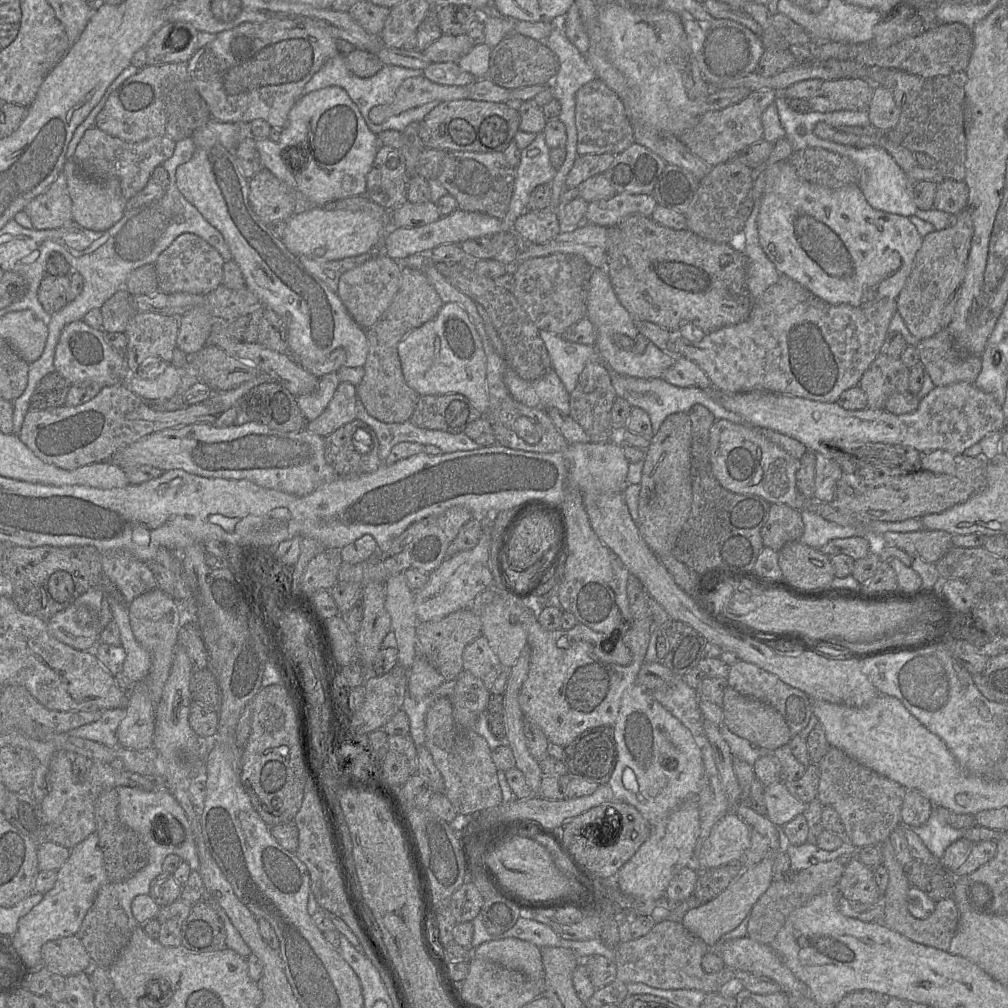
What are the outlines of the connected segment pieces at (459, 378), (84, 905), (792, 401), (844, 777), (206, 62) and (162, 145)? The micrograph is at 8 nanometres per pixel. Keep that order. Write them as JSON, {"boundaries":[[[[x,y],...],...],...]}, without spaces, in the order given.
{"boundaries":[[[[444,303],[432,320],[409,332],[397,349],[403,377],[418,395],[460,394],[486,414],[486,355],[479,333],[460,304]]],[[[93,832],[70,850],[68,859],[57,871],[53,888],[18,921],[17,931],[11,936],[10,944],[31,970],[42,965],[41,949],[45,943],[77,934],[98,890],[107,882],[98,836]]],[[[969,382],[935,386],[920,397],[915,411],[900,415],[870,407],[846,410],[837,402],[818,402],[764,391],[727,393],[711,388],[709,392],[725,409],[740,415],[746,424],[789,436],[805,445],[807,451],[820,453],[834,461],[838,460],[837,457],[842,457],[842,450],[851,454],[852,449],[865,443],[867,445],[864,446],[876,451],[882,450],[882,447],[871,444],[912,447],[919,453],[940,449],[963,454],[985,436],[1004,430],[1006,425],[1002,406],[994,396]]],[[[830,747],[817,765],[820,772],[818,799],[838,813],[845,827],[845,836],[856,848],[877,845],[889,839],[901,823],[901,809],[906,788],[858,763],[842,750]]],[[[273,19],[265,22],[245,22],[217,34],[217,38],[196,50],[187,61],[189,75],[206,101],[212,119],[224,123],[250,124],[261,119],[271,127],[284,128],[289,112],[303,95],[307,82],[331,58],[339,55],[337,40],[327,31],[306,22]]],[[[92,127],[85,131],[73,159],[81,171],[91,179],[98,181],[118,179],[121,193],[127,201],[146,186],[154,169],[168,160],[173,155],[174,149],[175,142],[165,136],[129,143]]]]}

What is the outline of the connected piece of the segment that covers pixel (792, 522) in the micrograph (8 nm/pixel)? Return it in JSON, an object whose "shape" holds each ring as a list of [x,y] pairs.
{"shape":[[[771,504],[768,519],[761,529],[765,547],[779,551],[786,544],[799,541],[804,524],[799,510],[786,504]]]}

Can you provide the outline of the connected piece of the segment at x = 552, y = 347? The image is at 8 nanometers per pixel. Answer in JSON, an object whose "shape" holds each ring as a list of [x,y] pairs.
{"shape":[[[539,330],[539,335],[546,346],[552,369],[568,393],[575,389],[579,375],[588,362],[603,362],[595,344],[576,344],[544,330]]]}

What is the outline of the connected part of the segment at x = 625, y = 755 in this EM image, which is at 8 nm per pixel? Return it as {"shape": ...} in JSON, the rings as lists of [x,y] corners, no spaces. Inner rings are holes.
{"shape":[[[633,684],[621,699],[613,724],[615,763],[607,784],[616,801],[635,807],[651,826],[662,821],[688,797],[697,797],[702,778],[702,755],[690,730],[658,702],[651,692]]]}

